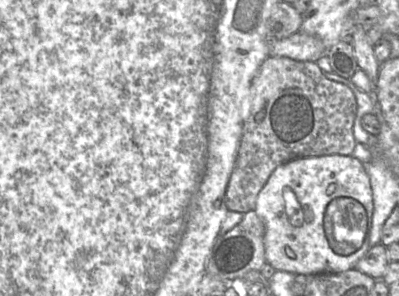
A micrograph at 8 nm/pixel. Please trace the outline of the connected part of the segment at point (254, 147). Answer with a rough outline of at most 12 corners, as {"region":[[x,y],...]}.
{"region":[[269,56],[225,193],[255,210],[278,166],[351,155],[357,112],[316,62]]}

